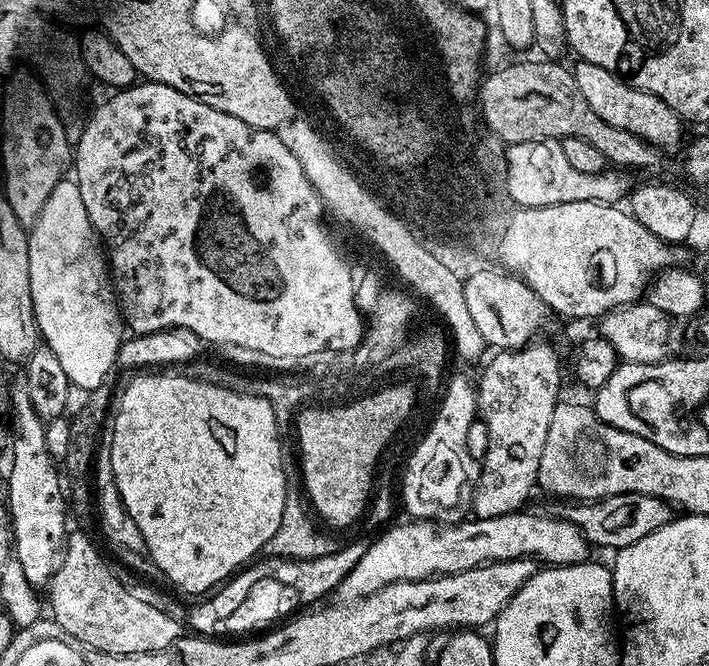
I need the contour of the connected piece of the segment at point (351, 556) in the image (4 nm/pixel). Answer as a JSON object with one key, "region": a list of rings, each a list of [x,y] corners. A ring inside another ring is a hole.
{"region":[[[360,538],[340,549],[339,552],[332,552],[324,556],[312,556],[308,559],[298,558],[291,560],[288,558],[275,559],[269,568],[264,564],[256,566],[251,565],[239,571],[234,577],[231,577],[220,589],[217,589],[212,595],[211,600],[206,600],[202,604],[194,605],[189,614],[188,622],[193,627],[192,630],[199,635],[211,635],[219,629],[222,618],[228,618],[230,614],[238,608],[240,602],[246,598],[251,587],[261,581],[262,578],[273,576],[278,582],[285,582],[290,585],[297,594],[297,599],[301,602],[314,602],[322,595],[336,589],[343,583],[346,574],[358,564],[363,554],[369,549],[371,539]]]}

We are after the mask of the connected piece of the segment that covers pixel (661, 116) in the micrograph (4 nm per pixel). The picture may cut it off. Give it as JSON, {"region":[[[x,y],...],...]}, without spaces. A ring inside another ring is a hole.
{"region":[[[583,62],[577,65],[577,68],[574,68],[576,85],[578,90],[582,90],[582,98],[590,102],[590,110],[594,110],[598,118],[606,118],[610,126],[630,130],[630,134],[647,140],[658,150],[679,146],[686,128],[685,121],[681,120],[674,110],[670,110],[670,106],[666,106],[662,98],[654,98],[654,94],[646,94],[642,90],[630,87],[626,81],[615,76],[610,70],[602,70],[602,66]]]}

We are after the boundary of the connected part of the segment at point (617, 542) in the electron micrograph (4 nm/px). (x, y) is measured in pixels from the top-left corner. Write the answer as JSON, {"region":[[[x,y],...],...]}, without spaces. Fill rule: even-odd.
{"region":[[[626,494],[625,496],[608,496],[605,500],[595,502],[580,502],[569,512],[567,519],[571,520],[580,533],[588,539],[589,545],[600,548],[619,550],[638,542],[638,538],[646,538],[646,534],[654,534],[662,526],[674,519],[673,505],[657,496],[642,496]]]}

